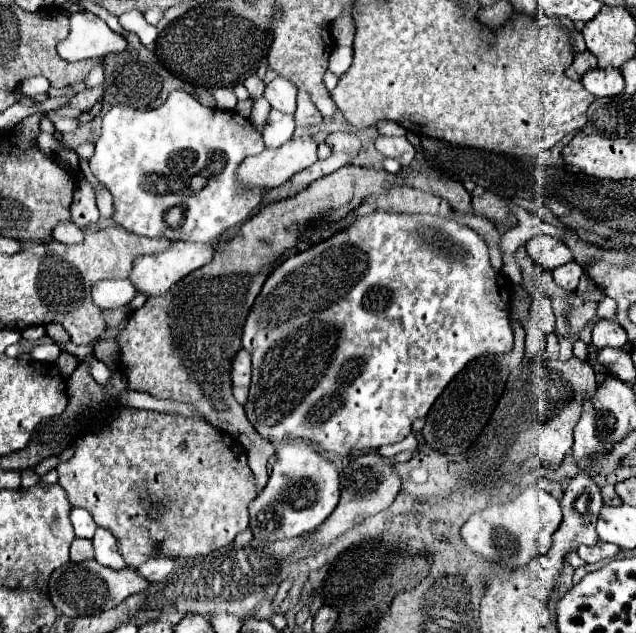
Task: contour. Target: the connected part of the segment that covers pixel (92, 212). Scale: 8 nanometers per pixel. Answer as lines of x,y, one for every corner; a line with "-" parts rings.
84,179
78,181
78,187
74,191
74,201
72,201
70,213
72,213
72,221
80,229
88,227
90,223
96,223
98,217
100,217
98,207
96,207
96,199
94,199
94,191
88,185
88,181
84,181

